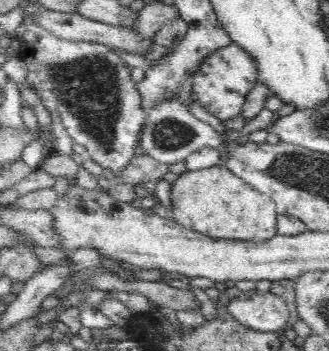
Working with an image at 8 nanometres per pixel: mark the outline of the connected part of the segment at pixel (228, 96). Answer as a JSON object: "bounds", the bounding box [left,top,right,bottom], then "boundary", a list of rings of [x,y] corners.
{"bounds":[192,45,259,121],"boundary":[[[230,45],[214,51],[193,74],[192,92],[201,108],[216,116],[220,121],[240,115],[250,90],[259,80],[258,68],[252,55],[248,55],[239,45]]]}

